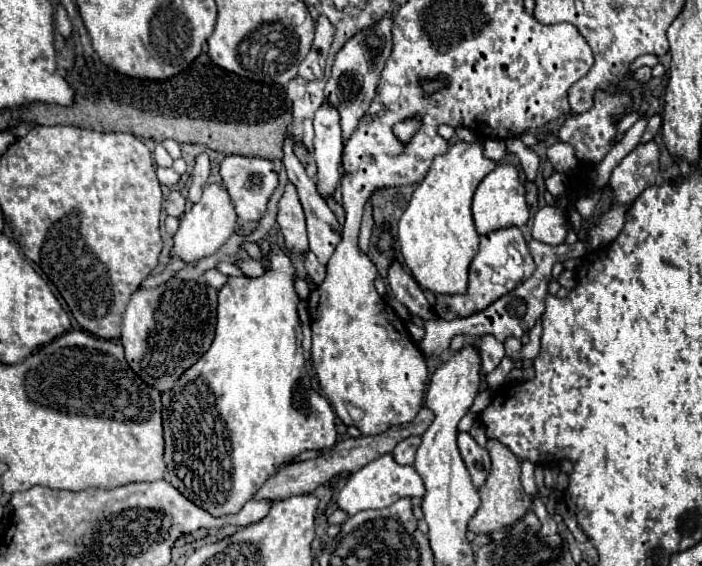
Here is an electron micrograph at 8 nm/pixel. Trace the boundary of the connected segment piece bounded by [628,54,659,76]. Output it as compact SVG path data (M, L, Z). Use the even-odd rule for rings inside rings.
M650 54L643 55L635 59L634 62L630 65L628 70L628 75L631 76L632 73L634 73L638 68L642 66L649 66L652 68L658 63L659 63L659 58L657 56Z

